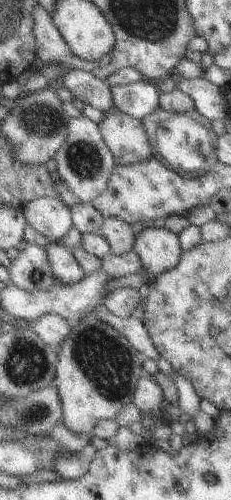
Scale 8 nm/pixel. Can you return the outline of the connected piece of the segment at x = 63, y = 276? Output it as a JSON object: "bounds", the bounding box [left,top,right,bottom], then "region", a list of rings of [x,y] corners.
{"bounds":[46,241,86,285],"region":[[[57,241],[50,242],[46,247],[53,274],[57,283],[65,285],[79,282],[86,274],[74,257],[74,250],[60,245]]]}

